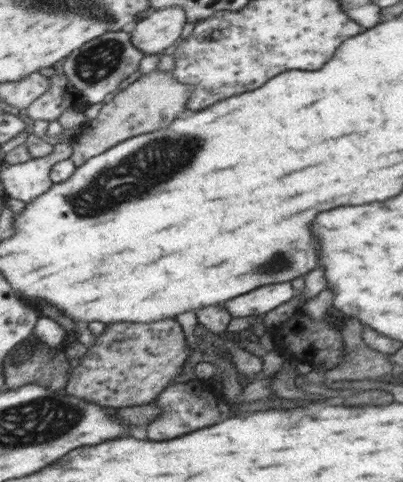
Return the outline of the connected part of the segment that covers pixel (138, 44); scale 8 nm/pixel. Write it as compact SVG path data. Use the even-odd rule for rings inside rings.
M180 5L151 10L130 33L132 44L146 55L164 52L180 38L186 22Z

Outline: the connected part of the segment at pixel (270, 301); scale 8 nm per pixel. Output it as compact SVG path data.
M290 281L264 285L255 291L248 292L239 298L222 304L222 308L229 310L231 317L248 317L263 315L288 302L297 291Z

